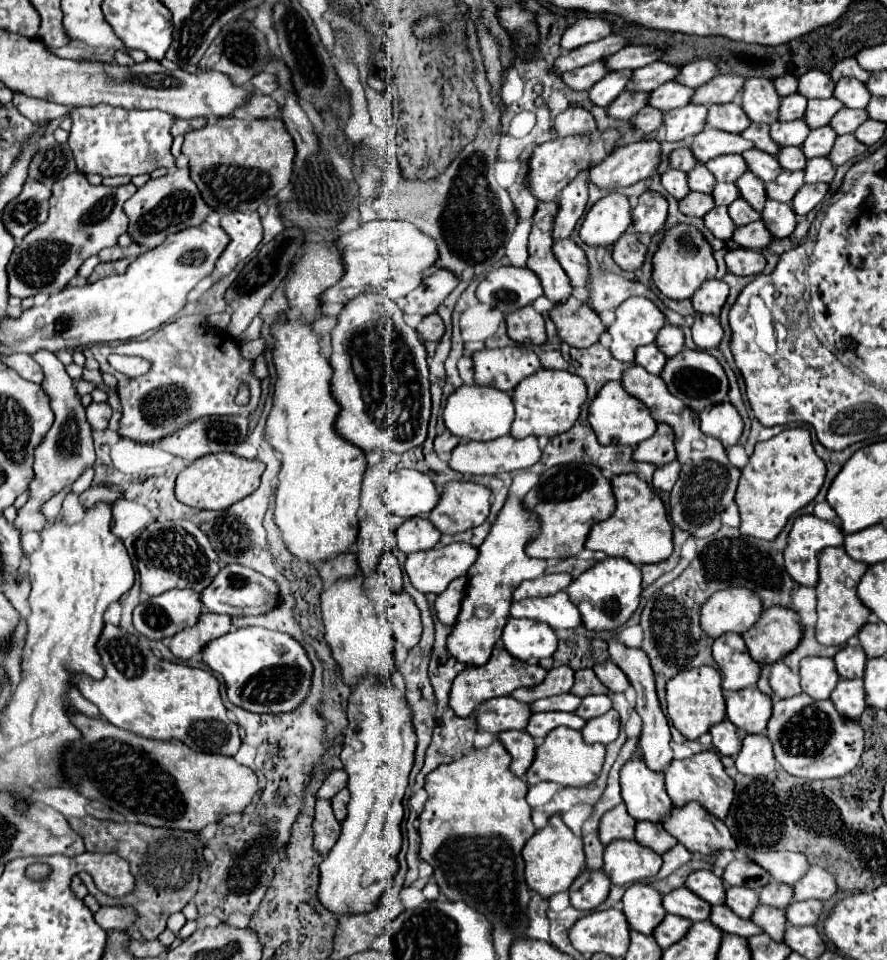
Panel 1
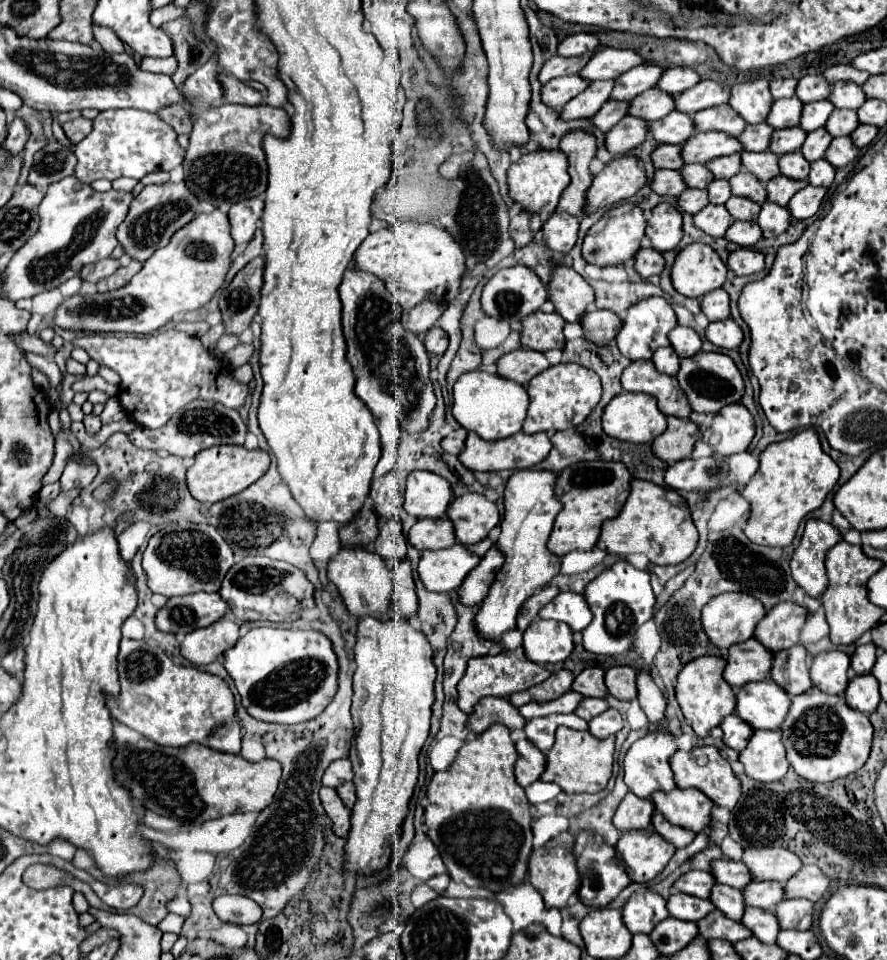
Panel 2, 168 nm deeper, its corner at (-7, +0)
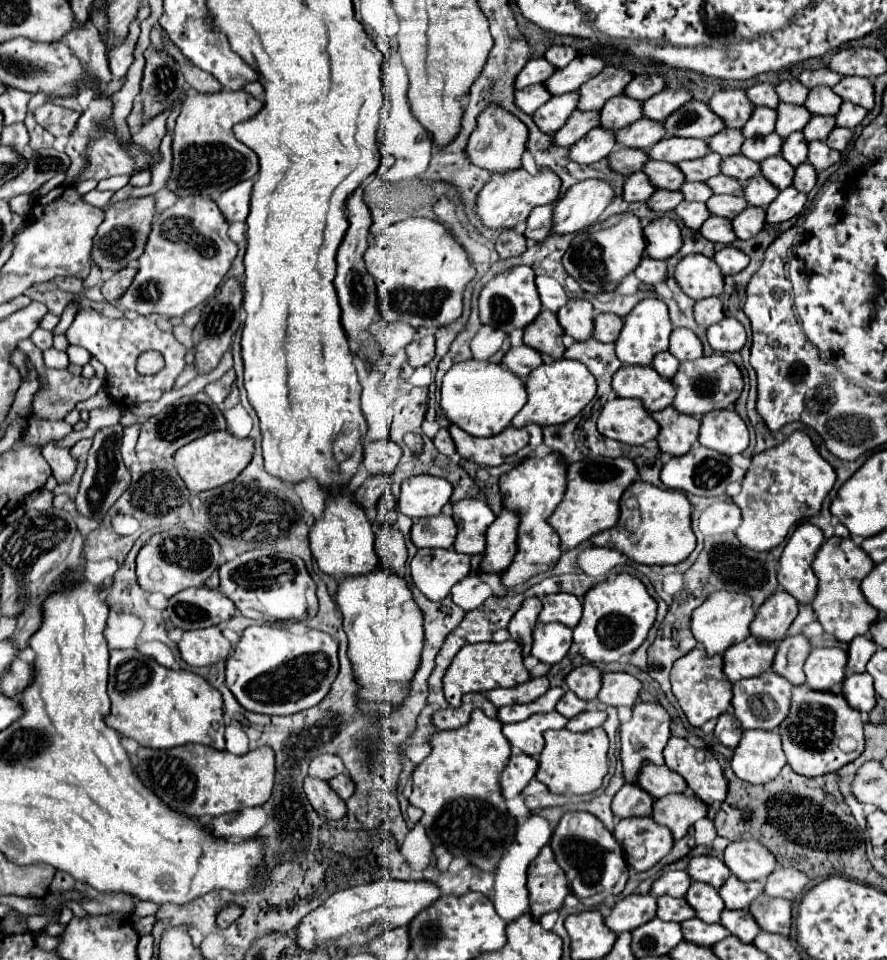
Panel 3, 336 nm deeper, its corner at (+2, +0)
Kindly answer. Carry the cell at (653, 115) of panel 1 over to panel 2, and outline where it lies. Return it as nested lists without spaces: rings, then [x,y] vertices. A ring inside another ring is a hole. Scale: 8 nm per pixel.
[[[622,118],[610,132],[606,132],[606,150],[610,154],[626,154],[642,144],[646,138],[646,122],[640,118]]]

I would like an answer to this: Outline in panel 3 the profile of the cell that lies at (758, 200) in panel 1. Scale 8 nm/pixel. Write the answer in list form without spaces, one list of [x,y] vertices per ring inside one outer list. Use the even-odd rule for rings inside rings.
[[[717,174],[713,178],[707,180],[707,184],[711,186],[711,190],[715,194],[733,194],[733,196],[743,196],[743,186],[735,180],[735,178],[729,178],[725,174]]]

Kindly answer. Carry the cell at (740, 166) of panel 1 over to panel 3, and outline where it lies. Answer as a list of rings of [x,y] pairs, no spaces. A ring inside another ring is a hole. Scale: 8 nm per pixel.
[[[709,152],[703,158],[679,162],[677,166],[683,170],[687,180],[701,180],[701,182],[705,182],[705,180],[709,180],[709,178],[713,178],[713,176],[717,176],[721,172],[721,156]]]

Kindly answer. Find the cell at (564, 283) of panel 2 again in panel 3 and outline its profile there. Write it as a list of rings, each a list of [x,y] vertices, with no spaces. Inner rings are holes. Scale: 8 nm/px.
[[[569,298],[565,306],[559,308],[557,318],[561,328],[573,340],[587,340],[593,330],[593,306],[585,298]]]

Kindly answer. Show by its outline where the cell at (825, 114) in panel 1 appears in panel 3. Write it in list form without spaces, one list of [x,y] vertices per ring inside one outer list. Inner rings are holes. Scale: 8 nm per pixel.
[[[779,104],[777,106],[779,118],[777,118],[777,128],[775,132],[781,134],[783,138],[787,138],[789,134],[803,130],[811,118],[809,110],[805,110],[805,106],[793,106],[793,104]]]

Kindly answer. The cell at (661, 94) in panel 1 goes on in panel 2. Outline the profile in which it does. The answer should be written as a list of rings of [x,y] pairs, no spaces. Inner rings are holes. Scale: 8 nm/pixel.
[[[650,88],[650,90],[638,94],[638,98],[630,100],[628,116],[636,116],[640,120],[650,122],[650,120],[664,118],[672,110],[674,110],[672,96],[662,92],[662,90],[658,90],[658,88]]]

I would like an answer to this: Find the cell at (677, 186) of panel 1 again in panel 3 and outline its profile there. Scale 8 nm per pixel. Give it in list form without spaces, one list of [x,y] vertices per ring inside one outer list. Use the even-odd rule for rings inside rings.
[[[633,172],[623,186],[623,198],[627,202],[637,202],[637,200],[649,200],[649,196],[653,196],[657,188],[653,188],[653,184],[649,182],[649,178],[645,178],[645,172]]]

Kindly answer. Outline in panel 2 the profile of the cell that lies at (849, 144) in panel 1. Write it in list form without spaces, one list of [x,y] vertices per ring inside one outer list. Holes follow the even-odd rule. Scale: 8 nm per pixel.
[[[848,136],[844,138],[834,138],[824,154],[824,158],[834,166],[834,168],[842,168],[848,162],[852,162],[858,156],[858,148],[850,142]]]

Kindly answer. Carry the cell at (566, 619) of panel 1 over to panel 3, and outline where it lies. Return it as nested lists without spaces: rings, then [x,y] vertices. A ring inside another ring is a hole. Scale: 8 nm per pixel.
[[[549,594],[543,598],[543,610],[539,622],[561,622],[569,628],[575,628],[581,620],[581,602],[573,594]]]

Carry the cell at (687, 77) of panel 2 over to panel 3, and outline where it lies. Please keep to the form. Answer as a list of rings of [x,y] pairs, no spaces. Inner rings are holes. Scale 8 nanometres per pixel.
[[[641,74],[641,76],[635,76],[627,88],[625,88],[625,94],[629,98],[635,98],[635,100],[647,100],[651,96],[655,96],[657,92],[661,92],[665,88],[665,76],[657,76],[657,74]]]

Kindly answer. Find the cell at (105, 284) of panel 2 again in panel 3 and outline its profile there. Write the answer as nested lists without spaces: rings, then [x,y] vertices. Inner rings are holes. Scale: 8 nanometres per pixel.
[[[127,266],[127,268],[123,268],[123,270],[117,270],[111,278],[107,278],[107,280],[103,282],[103,286],[101,286],[103,298],[105,298],[107,302],[117,300],[117,298],[129,288],[129,284],[133,282],[133,276],[135,276],[135,274],[137,274],[137,270],[131,268],[131,266]]]

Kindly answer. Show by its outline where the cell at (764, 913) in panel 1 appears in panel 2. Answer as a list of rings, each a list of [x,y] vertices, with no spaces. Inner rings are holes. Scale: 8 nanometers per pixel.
[[[746,908],[746,912],[744,912],[740,922],[760,942],[764,942],[764,944],[776,944],[776,934],[780,932],[780,926],[778,926],[778,920],[774,918],[772,912],[758,910],[758,908]]]

